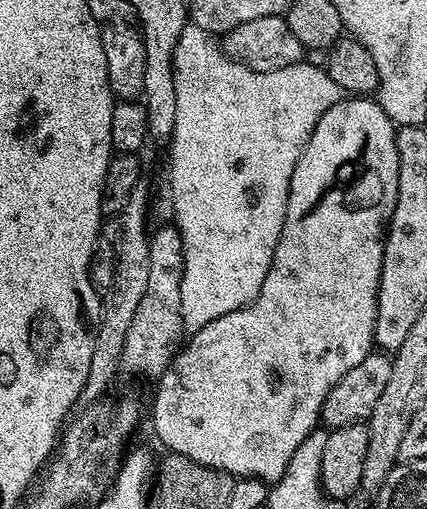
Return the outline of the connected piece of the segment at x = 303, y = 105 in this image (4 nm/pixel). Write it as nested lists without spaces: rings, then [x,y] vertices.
[[[186,24],[179,35],[179,43],[173,52],[173,78],[175,79],[175,127],[169,149],[169,189],[173,192],[173,217],[177,230],[181,233],[183,243],[183,263],[185,270],[181,276],[181,318],[186,330],[196,331],[207,327],[211,319],[219,319],[236,309],[251,304],[263,287],[263,279],[267,279],[267,271],[271,267],[271,259],[275,255],[275,247],[279,243],[279,235],[283,231],[283,219],[287,211],[289,184],[295,171],[295,163],[299,163],[299,155],[307,147],[319,119],[336,101],[342,100],[341,88],[331,80],[324,68],[316,69],[313,65],[298,63],[291,67],[283,67],[279,71],[260,73],[251,71],[246,65],[240,65],[232,57],[221,52],[221,46],[214,34]]]

